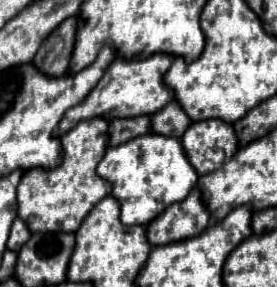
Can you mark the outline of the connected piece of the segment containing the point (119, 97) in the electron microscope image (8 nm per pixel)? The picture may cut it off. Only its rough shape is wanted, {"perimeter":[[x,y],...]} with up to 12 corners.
{"perimeter":[[174,59],[112,61],[52,135],[80,121],[154,115],[172,99]]}

